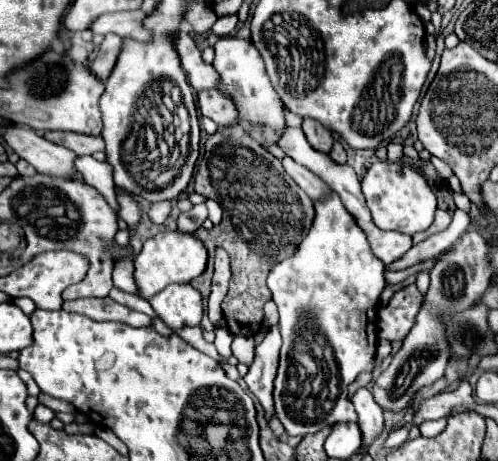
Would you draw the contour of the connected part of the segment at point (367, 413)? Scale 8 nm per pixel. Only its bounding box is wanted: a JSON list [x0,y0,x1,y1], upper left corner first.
[351,387,383,443]

